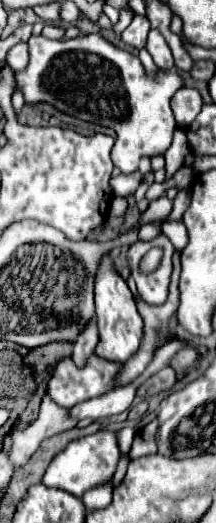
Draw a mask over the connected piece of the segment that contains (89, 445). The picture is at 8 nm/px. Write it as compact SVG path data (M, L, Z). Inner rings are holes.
M101 430L91 436L83 436L79 440L73 440L61 454L57 454L51 460L41 482L49 488L59 488L59 490L65 490L65 492L81 498L81 494L85 490L89 490L89 486L97 486L97 482L107 482L109 478L113 478L119 456L121 456L121 452L117 446L115 432Z

